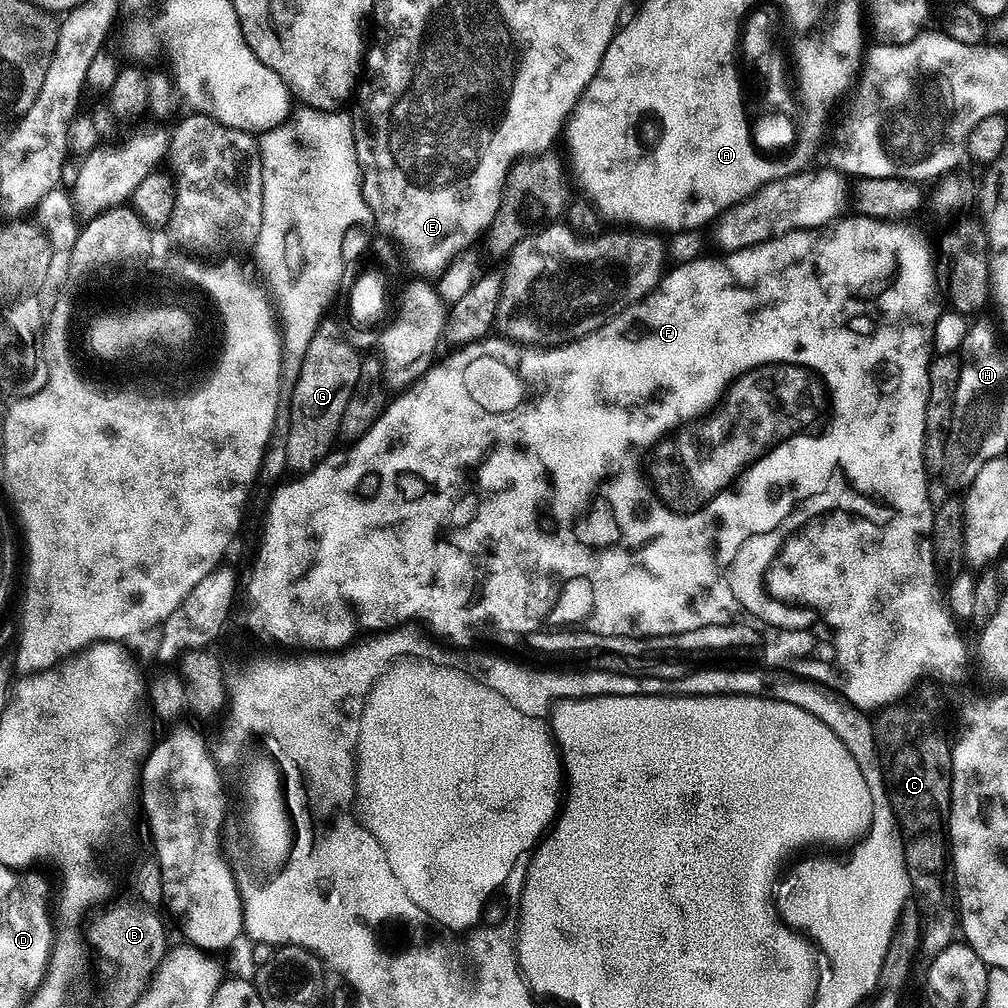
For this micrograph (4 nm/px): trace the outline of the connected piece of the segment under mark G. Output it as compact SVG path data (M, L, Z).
M327 330L317 332L310 342L296 379L290 409L286 453L289 473L303 474L314 470L314 466L337 447L342 413L346 411L346 402L350 402L350 394L354 394L361 359L361 353L356 353L354 345Z

